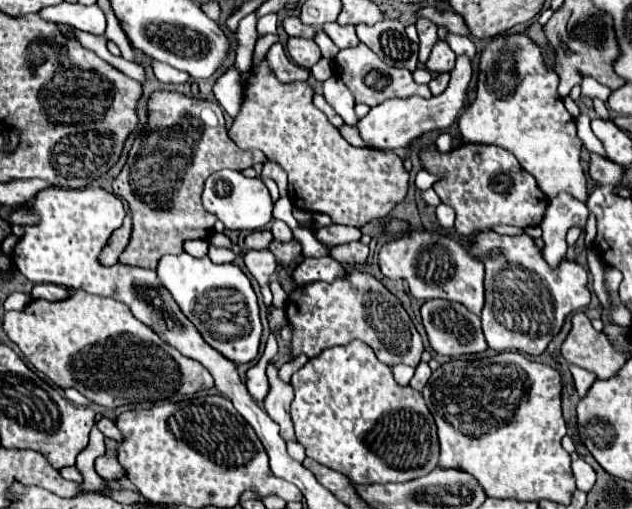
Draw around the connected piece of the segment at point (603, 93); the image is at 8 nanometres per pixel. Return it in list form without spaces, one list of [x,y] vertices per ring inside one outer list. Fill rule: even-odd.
[[[583,78],[581,82],[581,96],[587,96],[587,98],[599,98],[599,100],[607,100],[611,94],[611,90],[603,84],[599,84],[597,80],[593,78]]]

